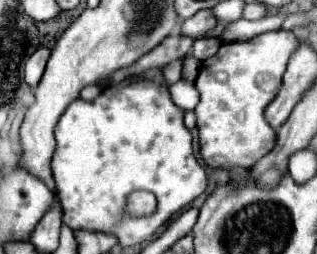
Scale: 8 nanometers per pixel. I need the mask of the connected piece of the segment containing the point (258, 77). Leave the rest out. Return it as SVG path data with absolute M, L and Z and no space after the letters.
M263 32L247 42L221 44L219 52L201 64L197 76L201 100L195 112L201 156L209 168L249 168L275 146L275 130L271 130L263 112L277 96L285 66L295 48L297 38L293 32Z

